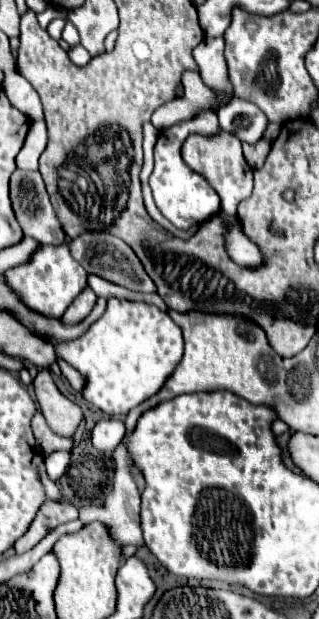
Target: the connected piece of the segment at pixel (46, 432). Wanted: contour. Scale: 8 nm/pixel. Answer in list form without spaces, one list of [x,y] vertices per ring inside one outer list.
[[[38,409],[31,421],[32,432],[36,440],[36,444],[44,456],[48,456],[55,451],[70,452],[74,448],[74,440],[54,434],[42,412]]]

